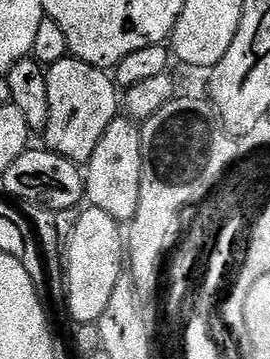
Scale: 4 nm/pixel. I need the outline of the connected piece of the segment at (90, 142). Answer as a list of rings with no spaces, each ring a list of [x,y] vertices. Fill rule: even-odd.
[[[69,55],[47,66],[44,78],[50,94],[50,119],[42,131],[43,144],[66,159],[86,163],[94,155],[98,139],[118,115],[118,86],[113,74]]]

